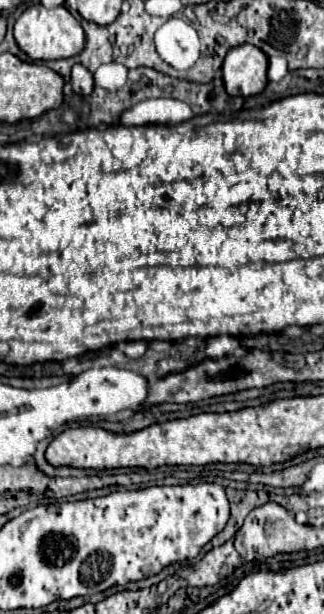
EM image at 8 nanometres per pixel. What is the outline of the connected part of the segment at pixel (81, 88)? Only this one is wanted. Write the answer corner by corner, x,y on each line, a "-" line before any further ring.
73,65
71,85
73,85
75,93
79,93
79,95
91,95
93,89
95,89
93,73
87,67
83,67
83,65

